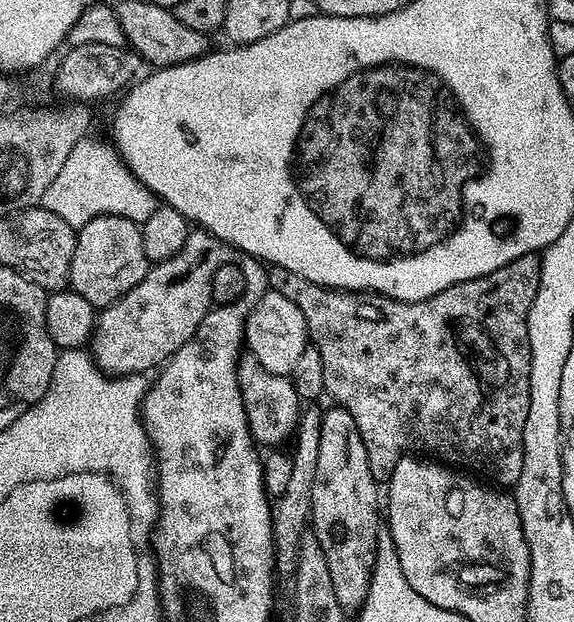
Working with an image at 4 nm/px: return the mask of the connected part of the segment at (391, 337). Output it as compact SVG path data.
M528 253L511 263L507 267L499 267L499 271L491 271L482 277L467 279L463 283L455 283L439 295L431 295L426 301L396 301L385 297L381 293L367 293L364 291L350 291L347 289L328 289L319 283L311 283L311 279L303 279L303 275L295 275L295 271L287 271L287 267L278 265L268 266L267 285L269 289L279 291L279 295L287 295L299 311L303 311L303 319L307 323L309 341L319 351L319 359L323 359L323 383L325 393L330 397L334 406L345 409L355 419L355 427L359 427L359 435L367 447L367 459L371 467L371 475L378 483L388 482L395 471L395 463L401 457L410 455L436 455L442 462L453 467L464 467L482 478L488 479L497 487L516 486L519 475L525 472L525 424L531 414L530 400L521 397L521 375L528 376L533 371L533 351L529 336L529 314L532 313L531 303L539 291L541 278L541 258L536 253Z

